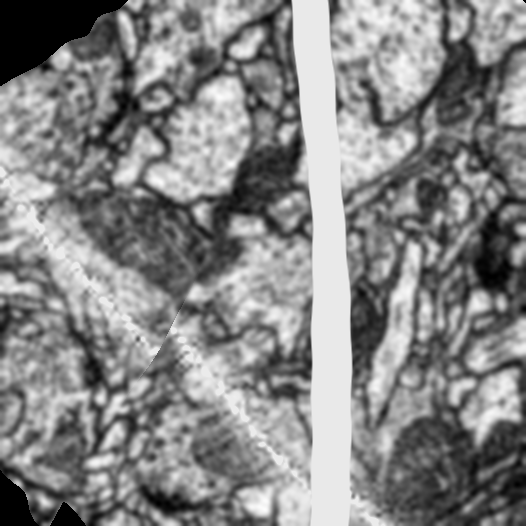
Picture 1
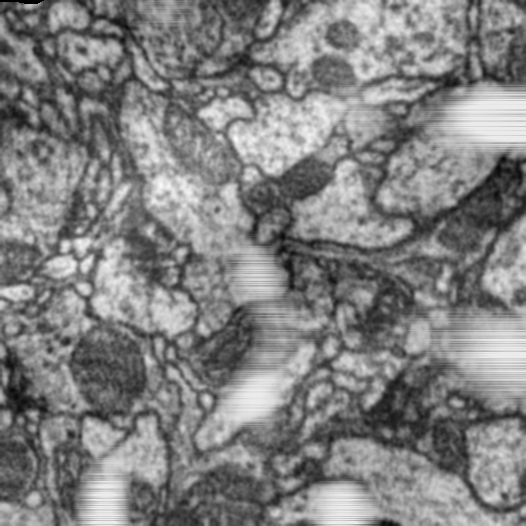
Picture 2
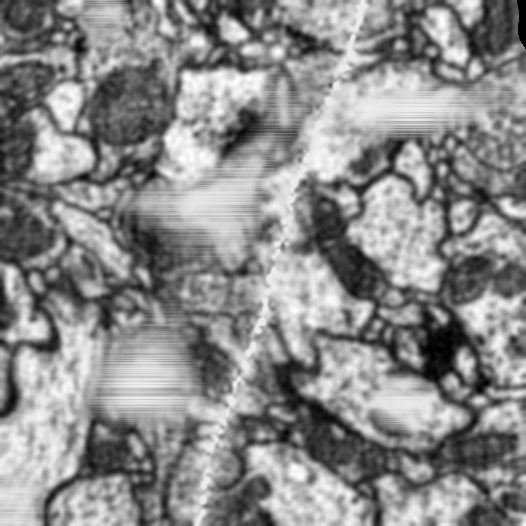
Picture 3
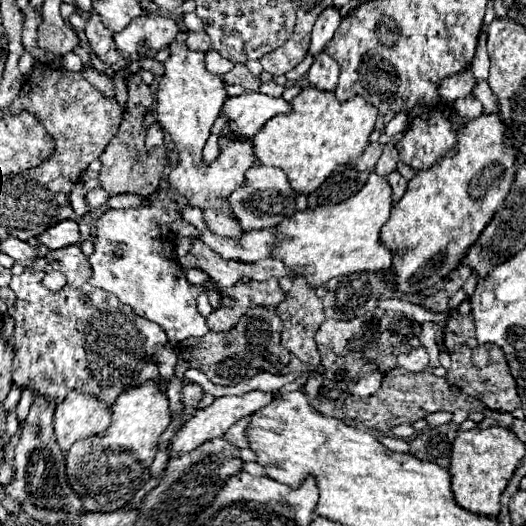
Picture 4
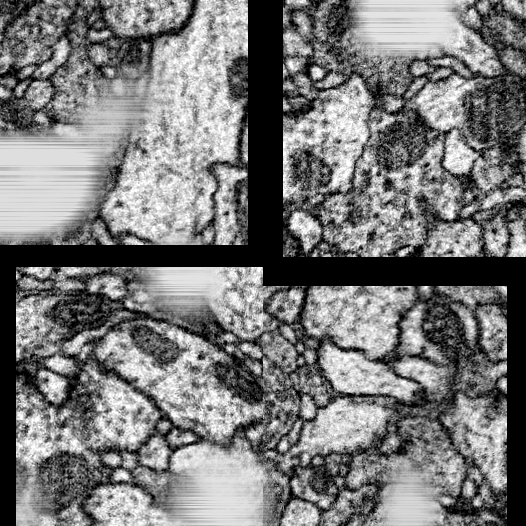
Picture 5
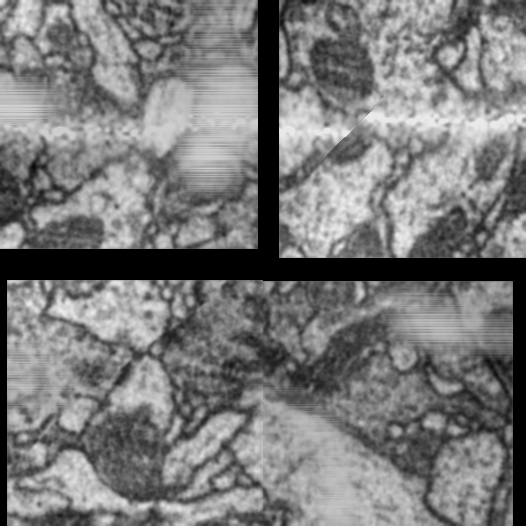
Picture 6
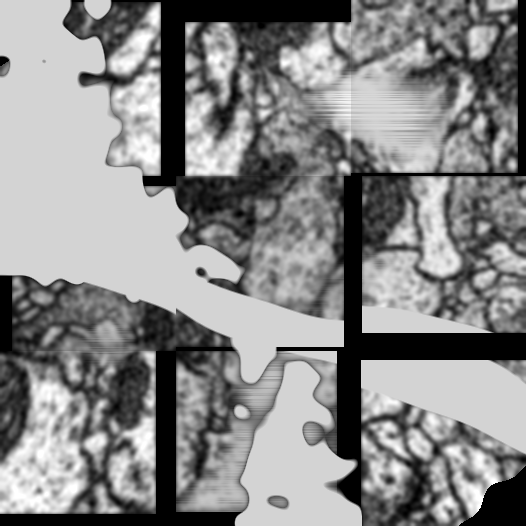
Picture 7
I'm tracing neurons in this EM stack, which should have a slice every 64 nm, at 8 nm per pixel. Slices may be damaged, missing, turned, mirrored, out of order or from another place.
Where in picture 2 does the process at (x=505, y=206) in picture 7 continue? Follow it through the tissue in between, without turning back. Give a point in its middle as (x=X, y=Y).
(x=104, y=192)

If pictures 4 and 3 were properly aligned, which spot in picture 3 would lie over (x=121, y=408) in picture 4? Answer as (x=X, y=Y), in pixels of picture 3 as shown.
(x=76, y=134)

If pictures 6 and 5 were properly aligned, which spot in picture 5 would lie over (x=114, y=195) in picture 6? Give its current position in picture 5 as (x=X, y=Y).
(x=472, y=428)

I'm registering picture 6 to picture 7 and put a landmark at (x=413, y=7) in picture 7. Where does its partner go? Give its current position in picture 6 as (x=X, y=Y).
(x=28, y=343)

